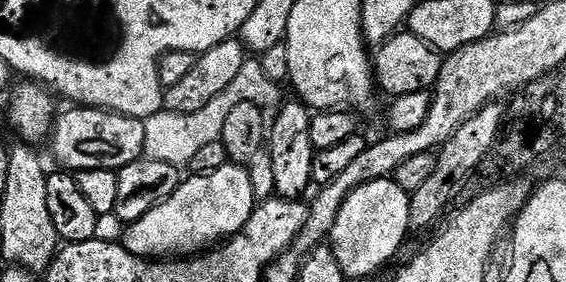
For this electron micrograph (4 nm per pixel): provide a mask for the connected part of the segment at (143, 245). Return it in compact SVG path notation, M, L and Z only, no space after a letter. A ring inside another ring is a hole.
M229 163L213 173L192 175L181 180L174 195L146 211L142 219L127 222L122 244L135 257L191 259L240 233L257 204L247 168Z

